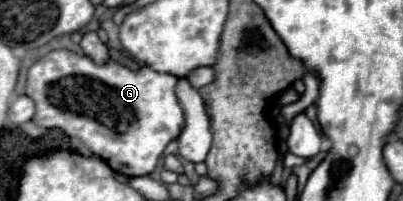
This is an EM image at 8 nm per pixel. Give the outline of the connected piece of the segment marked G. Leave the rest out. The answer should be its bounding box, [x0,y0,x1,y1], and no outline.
[26,51,184,177]

